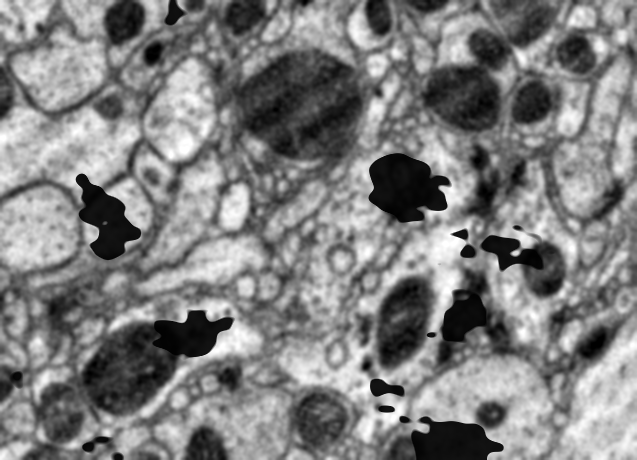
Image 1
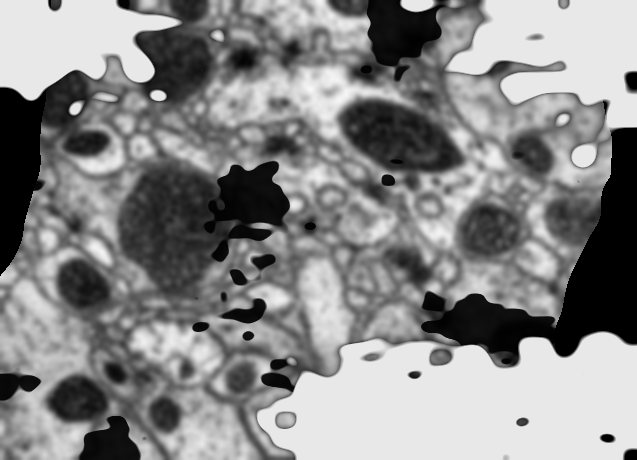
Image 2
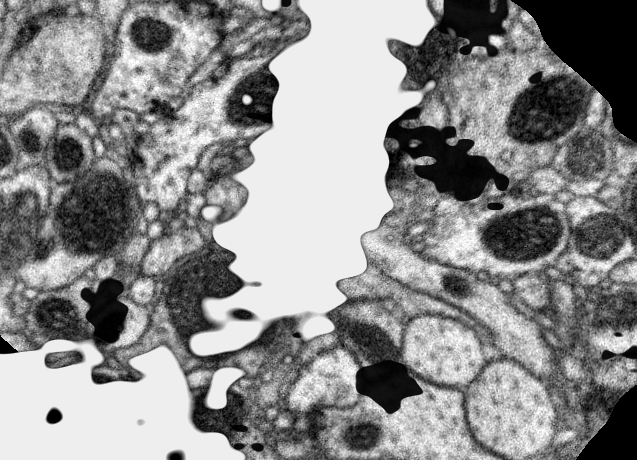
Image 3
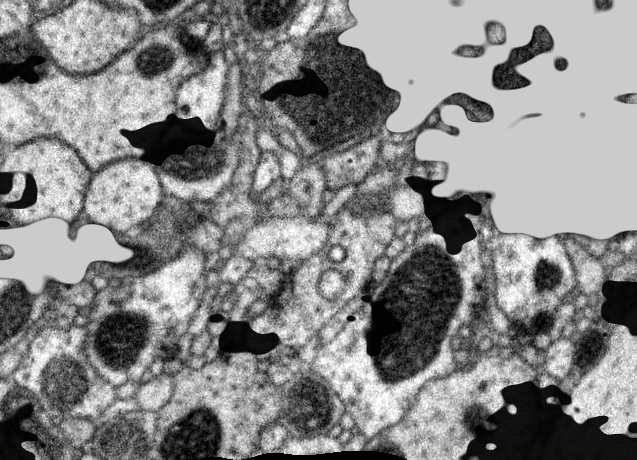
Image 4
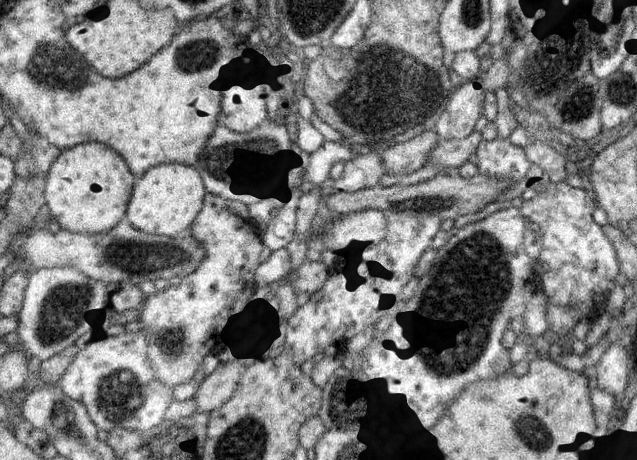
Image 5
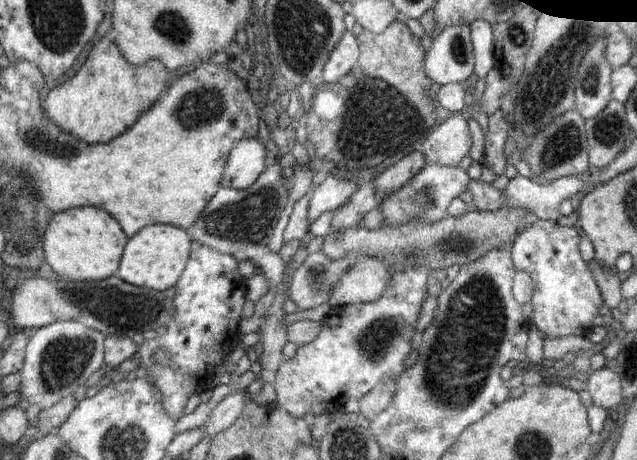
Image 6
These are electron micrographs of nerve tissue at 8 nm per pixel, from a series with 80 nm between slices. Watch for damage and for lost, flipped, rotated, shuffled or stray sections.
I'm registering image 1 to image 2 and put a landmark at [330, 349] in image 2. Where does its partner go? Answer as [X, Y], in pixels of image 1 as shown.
[192, 265]

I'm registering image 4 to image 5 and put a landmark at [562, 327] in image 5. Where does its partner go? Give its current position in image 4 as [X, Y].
[512, 331]

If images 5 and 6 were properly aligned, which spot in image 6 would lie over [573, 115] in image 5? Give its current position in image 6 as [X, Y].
[560, 155]

